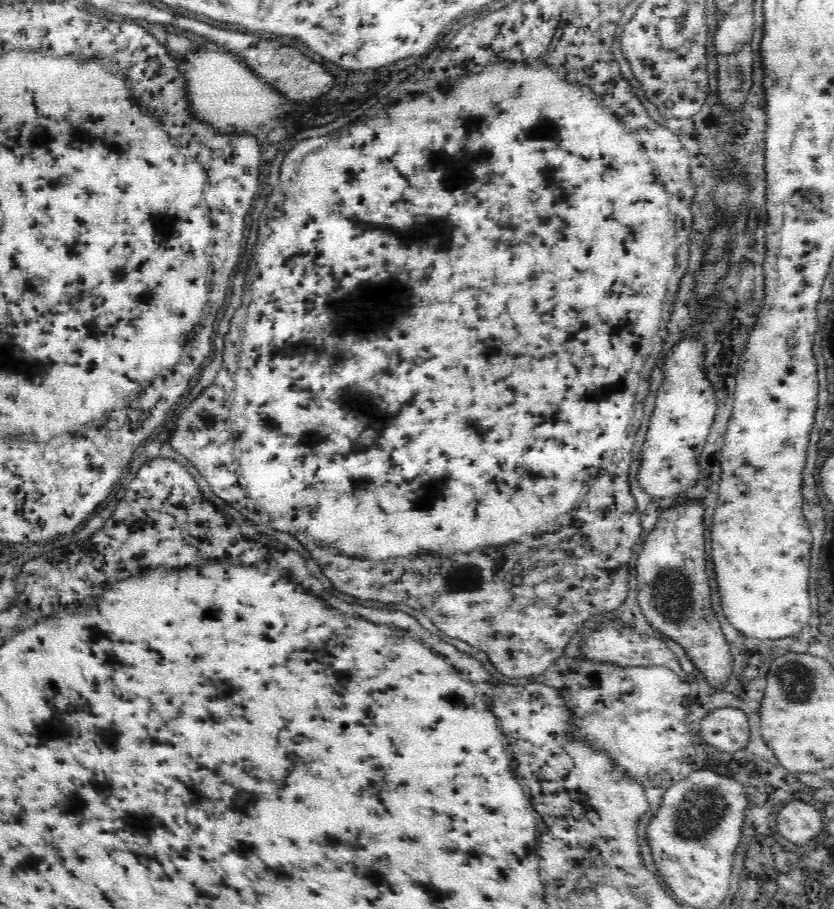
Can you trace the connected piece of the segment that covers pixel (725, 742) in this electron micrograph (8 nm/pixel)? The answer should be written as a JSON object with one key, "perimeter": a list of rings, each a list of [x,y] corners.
{"perimeter":[[[718,708],[704,718],[700,735],[720,750],[738,752],[746,748],[750,740],[748,715],[737,708]]]}

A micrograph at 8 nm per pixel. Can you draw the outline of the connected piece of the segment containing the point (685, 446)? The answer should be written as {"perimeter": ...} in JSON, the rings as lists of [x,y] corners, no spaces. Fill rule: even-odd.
{"perimeter":[[[678,344],[672,352],[668,352],[666,368],[668,380],[658,394],[656,410],[650,422],[650,432],[644,446],[644,462],[640,468],[640,484],[652,496],[680,500],[686,498],[686,492],[692,490],[700,480],[700,454],[704,450],[704,442],[716,414],[716,398],[712,386],[700,372],[700,344]]]}

